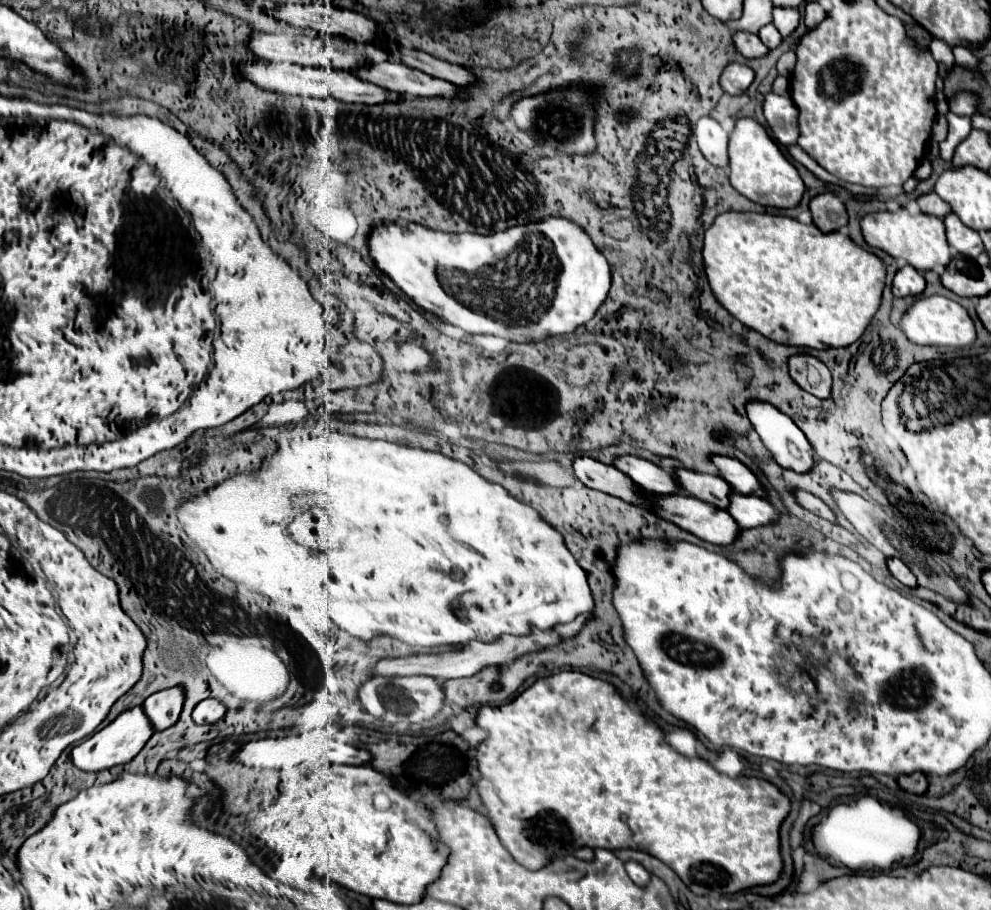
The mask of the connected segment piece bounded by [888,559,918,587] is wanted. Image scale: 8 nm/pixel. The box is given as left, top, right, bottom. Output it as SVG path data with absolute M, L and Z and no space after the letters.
M888 559L888 569L890 573L906 587L918 587L918 581L914 577L914 573L900 561L900 559Z

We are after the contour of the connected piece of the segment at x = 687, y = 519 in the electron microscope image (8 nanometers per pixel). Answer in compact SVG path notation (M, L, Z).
M648 493L648 497L654 501L654 505L656 505L654 513L658 517L664 517L666 521L672 521L680 529L696 535L702 541L708 541L708 543L714 543L714 545L730 545L730 543L736 541L736 537L740 533L738 523L734 523L734 519L732 519L732 515L728 511L718 509L718 507L706 503L706 501L696 499L696 497L688 497L688 495L658 497L658 495L652 495L652 493Z

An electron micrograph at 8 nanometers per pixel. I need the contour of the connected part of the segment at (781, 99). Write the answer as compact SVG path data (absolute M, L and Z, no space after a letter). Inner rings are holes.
M768 93L764 97L764 117L772 129L772 137L782 145L792 145L798 139L798 109L790 97Z

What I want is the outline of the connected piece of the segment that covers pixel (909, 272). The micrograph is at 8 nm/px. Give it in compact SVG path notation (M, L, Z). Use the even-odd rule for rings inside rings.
M904 265L898 269L894 281L892 281L892 293L894 297L908 297L908 295L920 295L924 291L926 283L924 277L910 265Z

